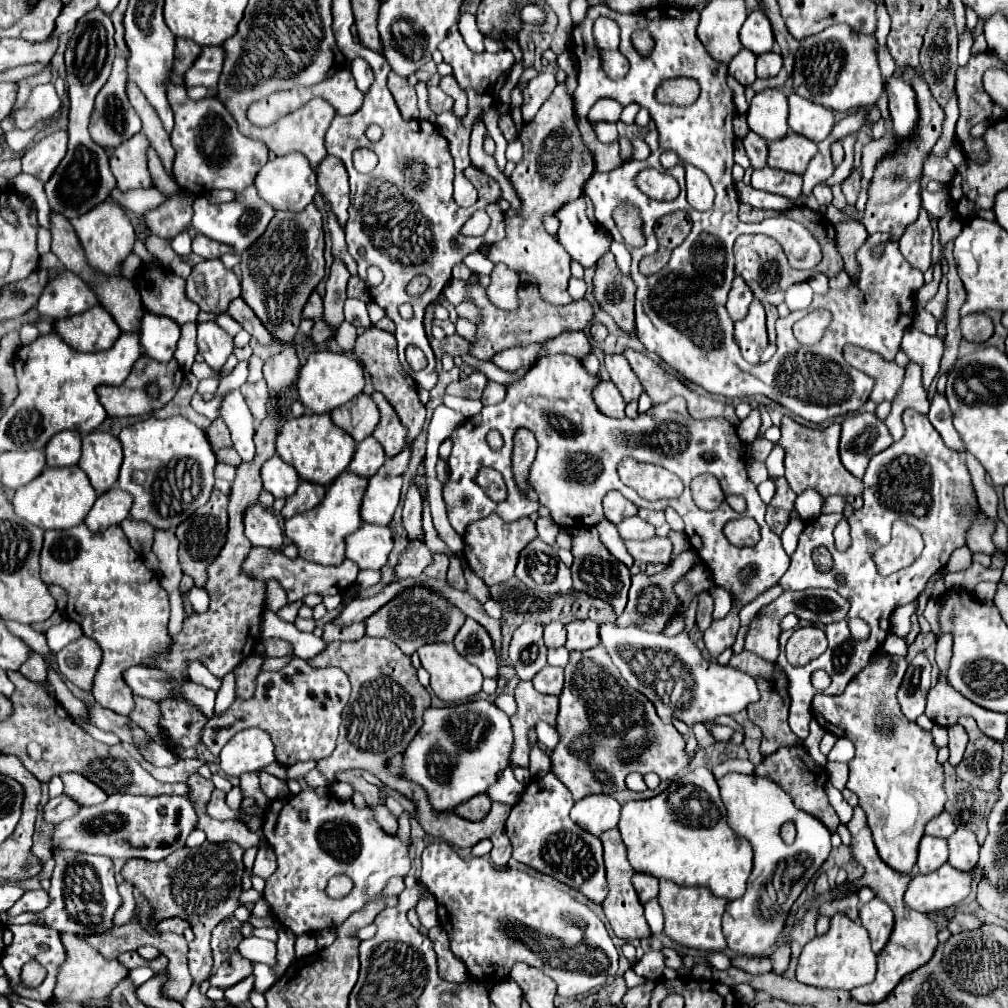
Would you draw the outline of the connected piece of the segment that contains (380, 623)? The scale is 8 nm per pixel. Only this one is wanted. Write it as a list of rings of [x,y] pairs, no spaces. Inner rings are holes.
[[[406,590],[406,594],[398,596],[394,602],[388,602],[382,610],[378,610],[378,614],[372,614],[364,624],[366,636],[388,638],[398,644],[404,654],[410,656],[428,642],[452,642],[464,620],[466,616],[456,606],[450,606],[450,602],[442,602],[442,598],[430,594],[430,590]]]

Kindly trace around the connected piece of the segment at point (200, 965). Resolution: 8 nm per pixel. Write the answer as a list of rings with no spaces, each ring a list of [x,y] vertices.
[[[204,842],[200,848],[182,848],[170,854],[160,862],[146,862],[132,858],[122,868],[124,880],[132,882],[154,906],[150,920],[151,927],[162,918],[184,918],[194,928],[194,946],[188,950],[188,968],[194,982],[202,984],[210,978],[212,968],[212,950],[210,950],[210,932],[224,920],[230,918],[238,908],[238,896],[242,892],[240,880],[244,874],[242,864],[244,850],[234,842],[210,844]]]

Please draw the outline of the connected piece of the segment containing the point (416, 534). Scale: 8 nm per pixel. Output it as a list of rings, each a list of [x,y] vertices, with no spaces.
[[[414,482],[410,484],[410,488],[408,488],[408,492],[406,492],[402,518],[404,518],[404,528],[406,528],[406,532],[408,532],[408,538],[410,538],[410,540],[420,540],[420,542],[424,542],[422,498],[420,498],[420,492],[418,492],[418,488],[416,488]]]

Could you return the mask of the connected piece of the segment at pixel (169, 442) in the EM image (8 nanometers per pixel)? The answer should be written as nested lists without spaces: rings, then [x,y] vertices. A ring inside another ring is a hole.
[[[182,416],[166,420],[148,418],[120,432],[124,462],[118,486],[134,496],[130,516],[144,520],[158,530],[174,530],[196,508],[204,506],[214,488],[216,456],[206,434]]]

